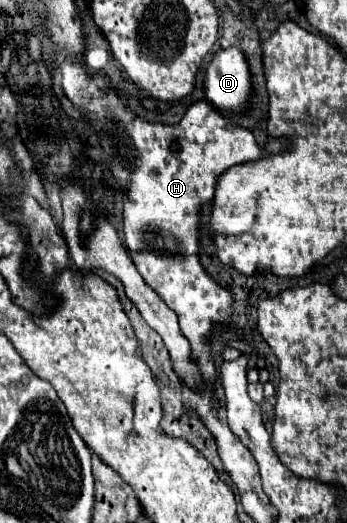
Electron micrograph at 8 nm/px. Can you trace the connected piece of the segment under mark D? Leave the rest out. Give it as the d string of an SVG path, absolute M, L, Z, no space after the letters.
M240 48L220 50L204 72L204 94L220 110L240 112L250 100L250 70Z

